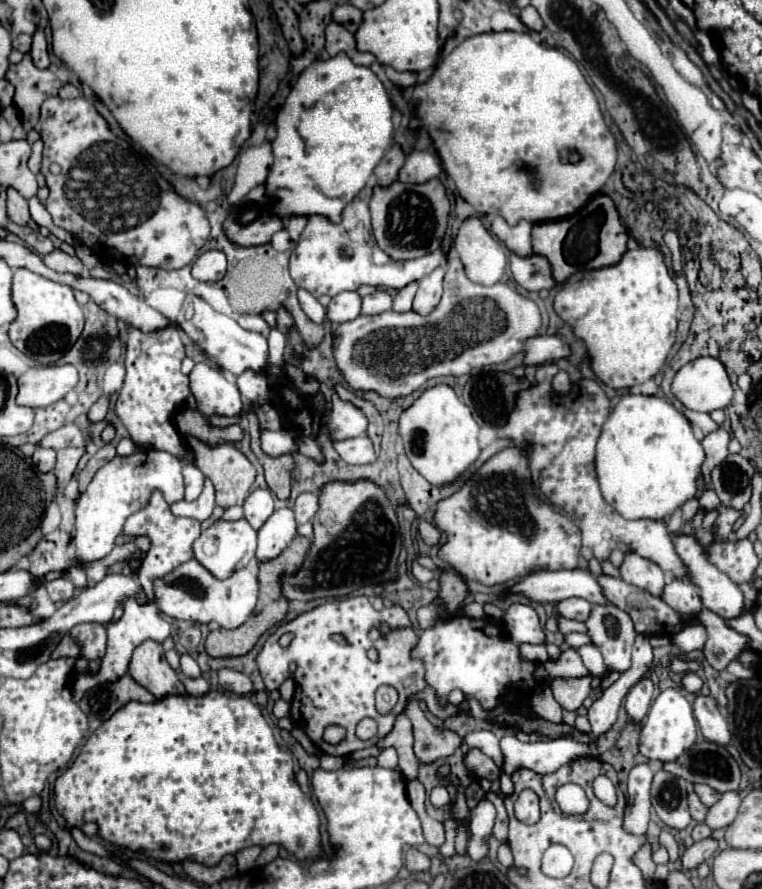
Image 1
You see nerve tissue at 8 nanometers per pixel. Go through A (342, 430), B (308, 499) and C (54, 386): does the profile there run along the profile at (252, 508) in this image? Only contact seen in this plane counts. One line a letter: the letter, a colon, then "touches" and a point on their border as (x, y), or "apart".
A: apart
B: apart
C: apart

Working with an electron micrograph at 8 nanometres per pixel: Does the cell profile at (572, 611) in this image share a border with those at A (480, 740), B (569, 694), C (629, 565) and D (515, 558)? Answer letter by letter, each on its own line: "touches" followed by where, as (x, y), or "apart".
A: apart
B: apart
C: apart
D: apart

